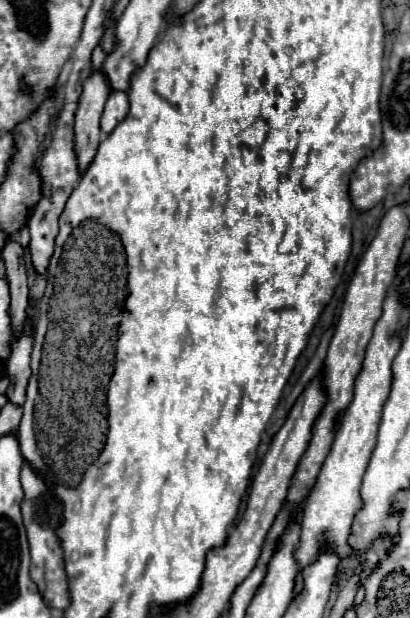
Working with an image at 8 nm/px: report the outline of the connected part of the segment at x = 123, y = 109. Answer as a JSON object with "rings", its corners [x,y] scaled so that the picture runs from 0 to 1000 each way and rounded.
{"rings":[[[271,149],[246,188],[246,214],[266,217],[315,181],[315,162],[305,149]]]}

